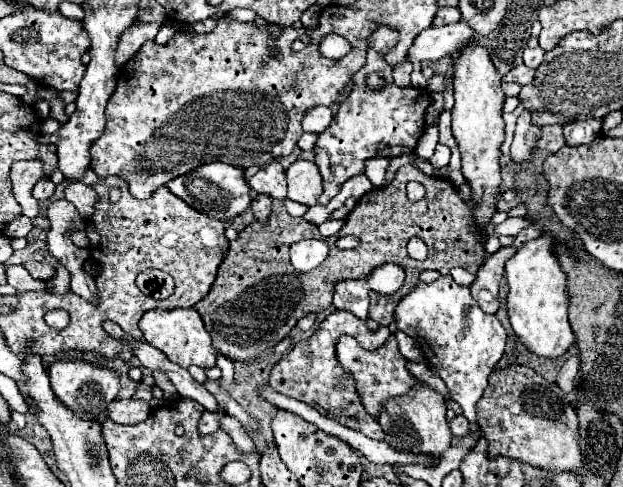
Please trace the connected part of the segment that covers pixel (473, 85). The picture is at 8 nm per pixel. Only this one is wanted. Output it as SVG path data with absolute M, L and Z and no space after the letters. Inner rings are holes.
M468 46L464 50L460 50L460 58L454 60L454 98L456 104L452 108L452 132L454 138L458 140L458 148L462 152L462 174L466 178L466 182L472 188L472 200L476 204L474 208L474 220L478 224L478 228L482 230L484 224L490 222L492 214L494 214L494 206L496 206L496 196L498 196L498 186L500 186L500 144L504 140L504 120L502 120L502 104L504 104L504 92L502 92L502 82L500 82L500 74L496 72L488 52L482 46Z

